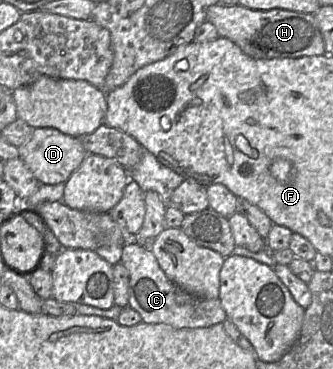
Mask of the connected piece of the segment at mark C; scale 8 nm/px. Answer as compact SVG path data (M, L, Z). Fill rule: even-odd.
M133 240L123 246L120 263L129 273L128 306L139 313L142 322L167 324L176 329L193 329L210 327L225 321L226 313L218 298L201 299L182 290L167 278L152 251L139 246Z

